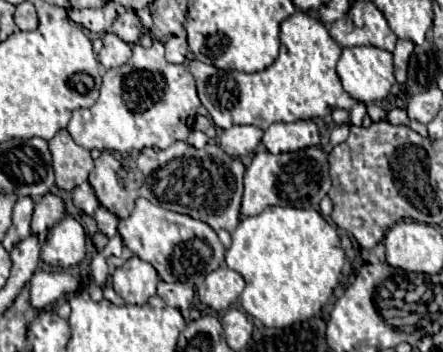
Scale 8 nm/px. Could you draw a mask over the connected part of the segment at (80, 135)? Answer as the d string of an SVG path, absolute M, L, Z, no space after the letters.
M154 39L152 47L134 45L134 55L116 69L106 71L100 87L100 97L90 109L80 109L72 113L72 119L68 123L68 133L72 139L94 151L116 151L122 157L128 157L128 151L140 151L142 147L160 147L166 149L176 141L186 141L188 133L192 131L192 123L196 117L196 109L200 107L200 99L196 95L196 83L192 79L192 73L188 71L188 65L174 65L164 59L164 45Z

